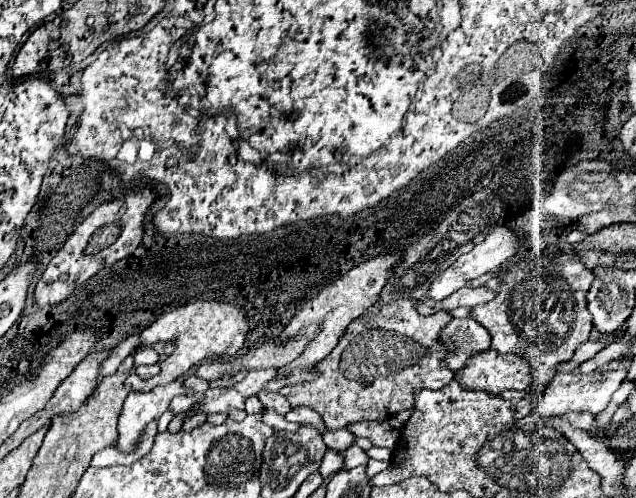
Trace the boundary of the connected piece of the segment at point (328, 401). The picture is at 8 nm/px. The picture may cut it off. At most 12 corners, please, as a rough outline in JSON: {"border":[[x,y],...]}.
{"border":[[374,304],[321,373],[279,393],[329,431],[389,419],[455,377],[447,311]]}

